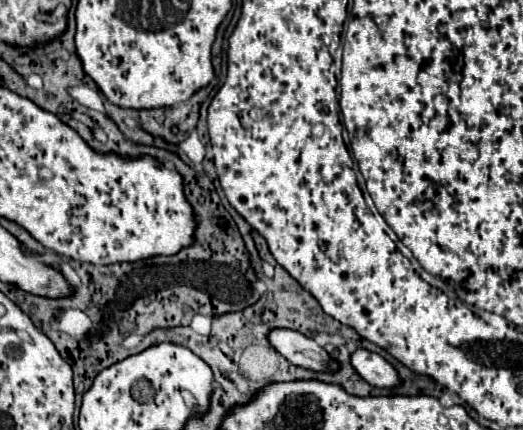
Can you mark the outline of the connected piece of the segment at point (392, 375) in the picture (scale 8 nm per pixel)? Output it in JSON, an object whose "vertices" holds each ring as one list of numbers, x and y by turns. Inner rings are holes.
{"vertices":[[357,348,351,352,351,366,357,370,357,374,377,388,393,388,399,384,399,376,395,368,381,358,375,352,369,352,365,348]]}

